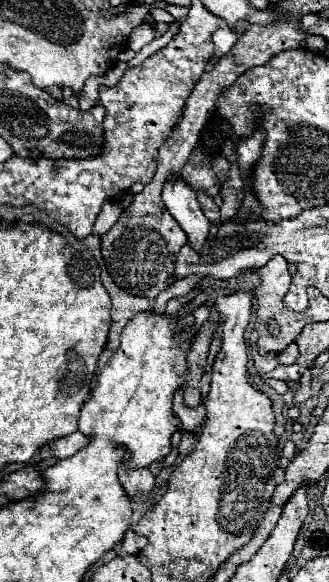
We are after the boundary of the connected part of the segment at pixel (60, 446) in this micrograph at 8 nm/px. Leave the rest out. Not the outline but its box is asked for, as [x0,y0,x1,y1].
[53,431,87,459]

